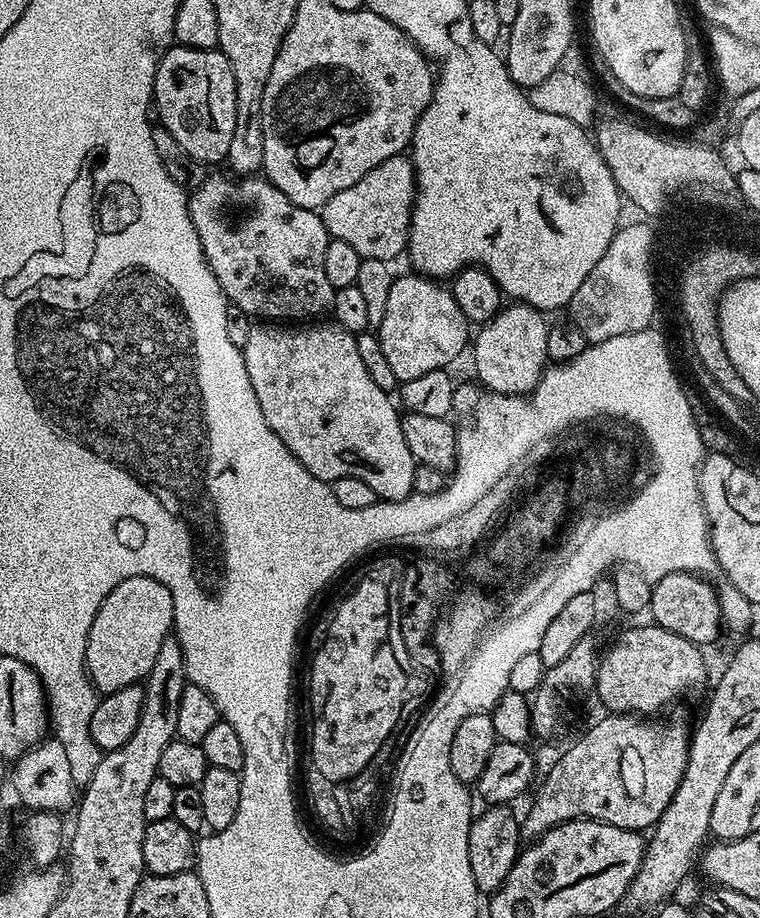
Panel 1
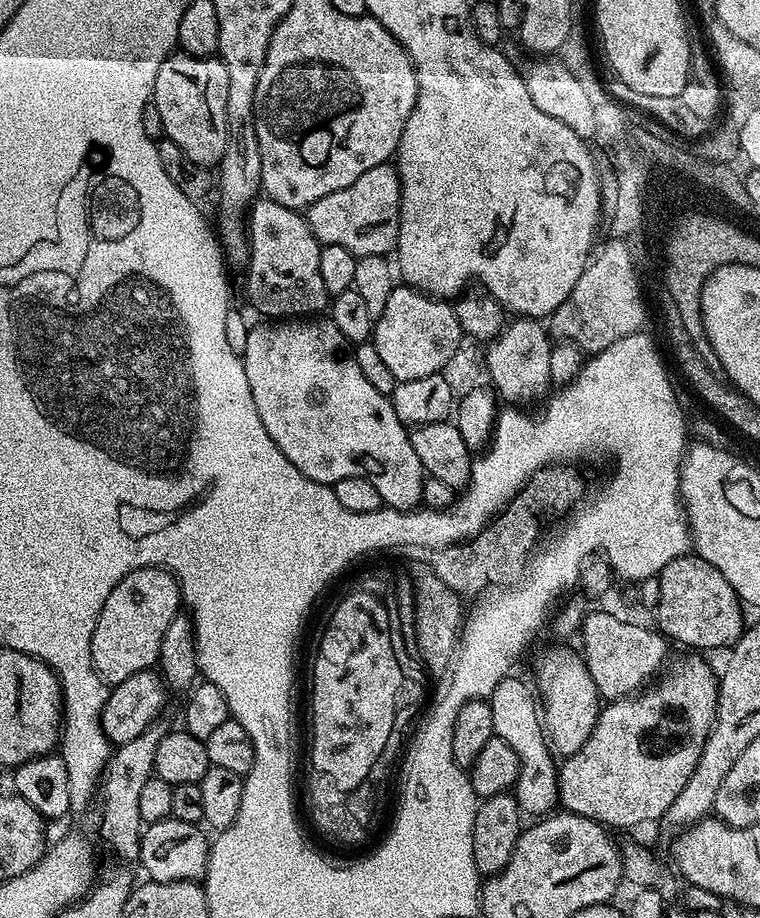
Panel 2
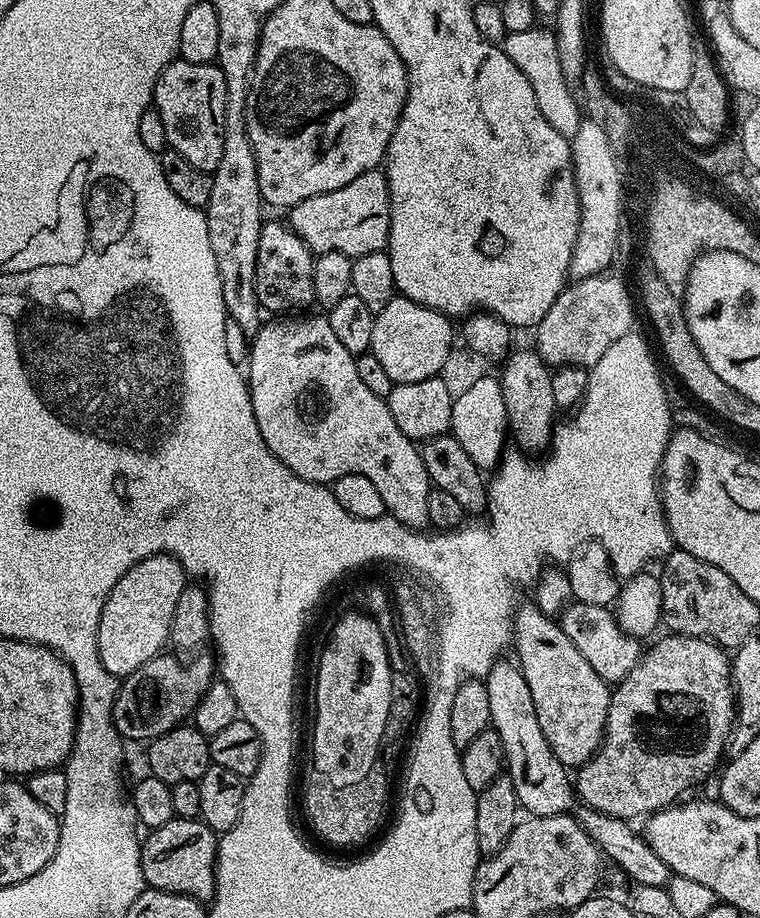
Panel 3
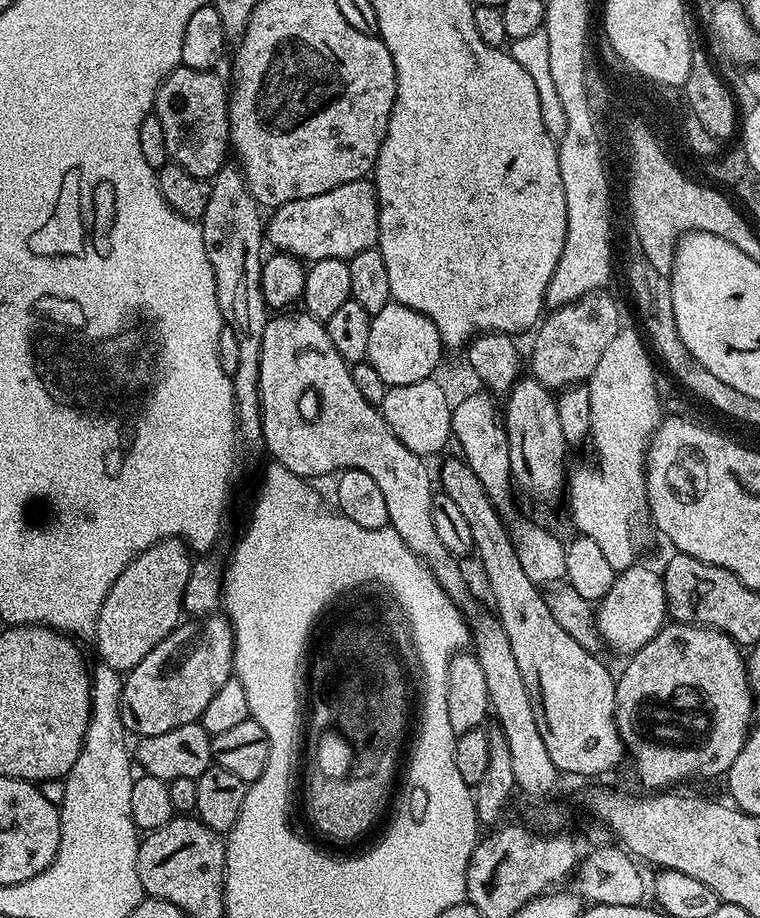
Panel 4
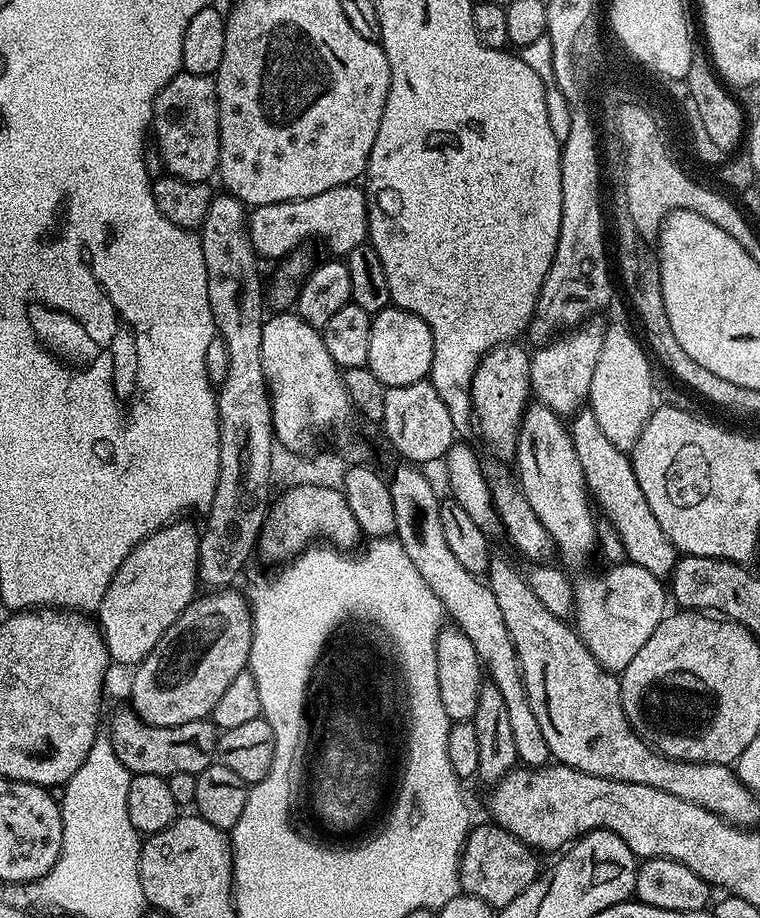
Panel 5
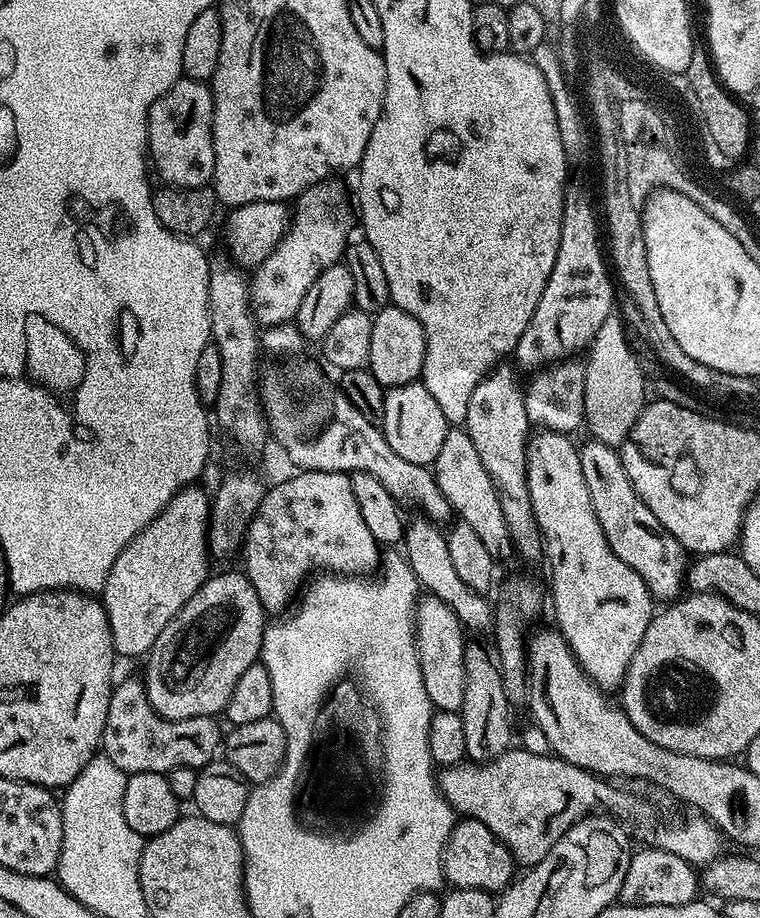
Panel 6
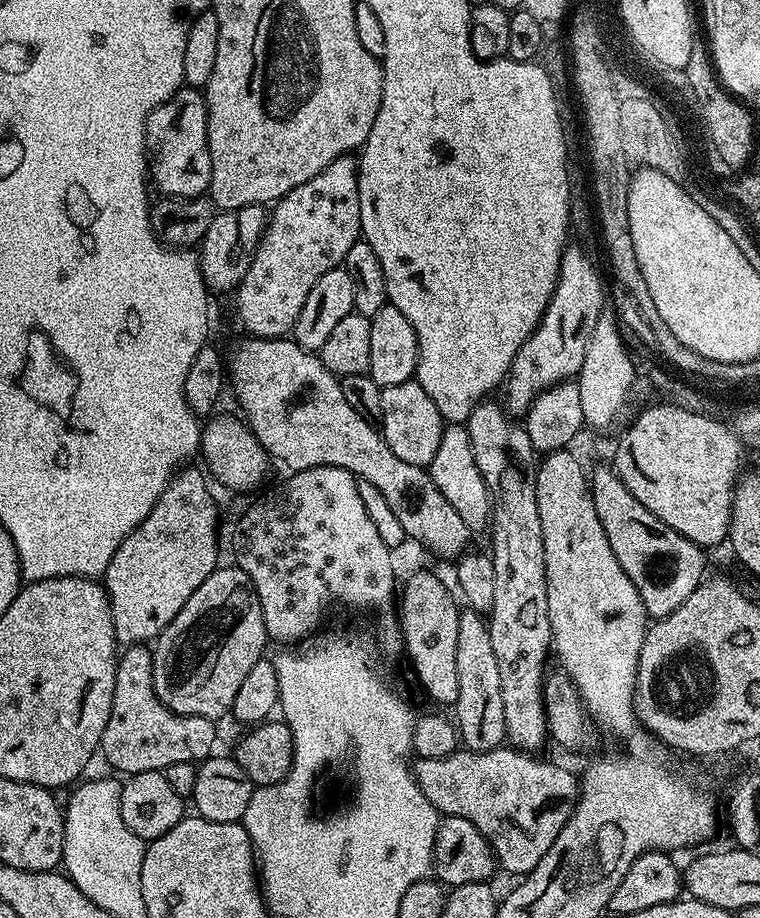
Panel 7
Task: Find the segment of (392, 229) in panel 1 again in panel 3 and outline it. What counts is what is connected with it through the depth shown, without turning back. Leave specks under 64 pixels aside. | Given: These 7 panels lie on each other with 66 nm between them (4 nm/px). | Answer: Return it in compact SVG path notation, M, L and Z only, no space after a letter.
M380 168L358 174L354 182L346 182L342 190L318 194L298 202L287 213L286 220L292 231L306 242L313 253L341 252L353 258L362 254L383 252L390 238L390 190L388 179Z

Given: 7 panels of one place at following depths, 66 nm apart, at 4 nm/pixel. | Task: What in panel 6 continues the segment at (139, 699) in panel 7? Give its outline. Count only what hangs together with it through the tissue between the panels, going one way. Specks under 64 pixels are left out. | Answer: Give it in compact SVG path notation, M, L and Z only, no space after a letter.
M143 679L124 680L113 687L110 694L110 706L106 710L106 726L104 727L104 739L102 741L103 755L118 766L126 774L134 772L163 772L167 774L178 766L201 769L217 759L222 748L222 731L216 725L217 721L210 716L195 716L185 720L167 720L165 716L159 716L150 706L148 695L144 689Z

